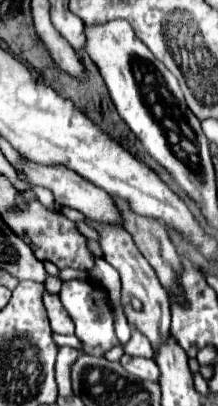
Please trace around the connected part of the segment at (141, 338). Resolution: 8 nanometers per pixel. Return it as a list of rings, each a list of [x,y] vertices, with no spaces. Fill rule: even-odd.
[[[132,328],[132,336],[130,340],[124,344],[124,352],[130,356],[142,356],[142,358],[152,358],[152,346],[148,342],[148,338],[138,332],[136,328]]]

